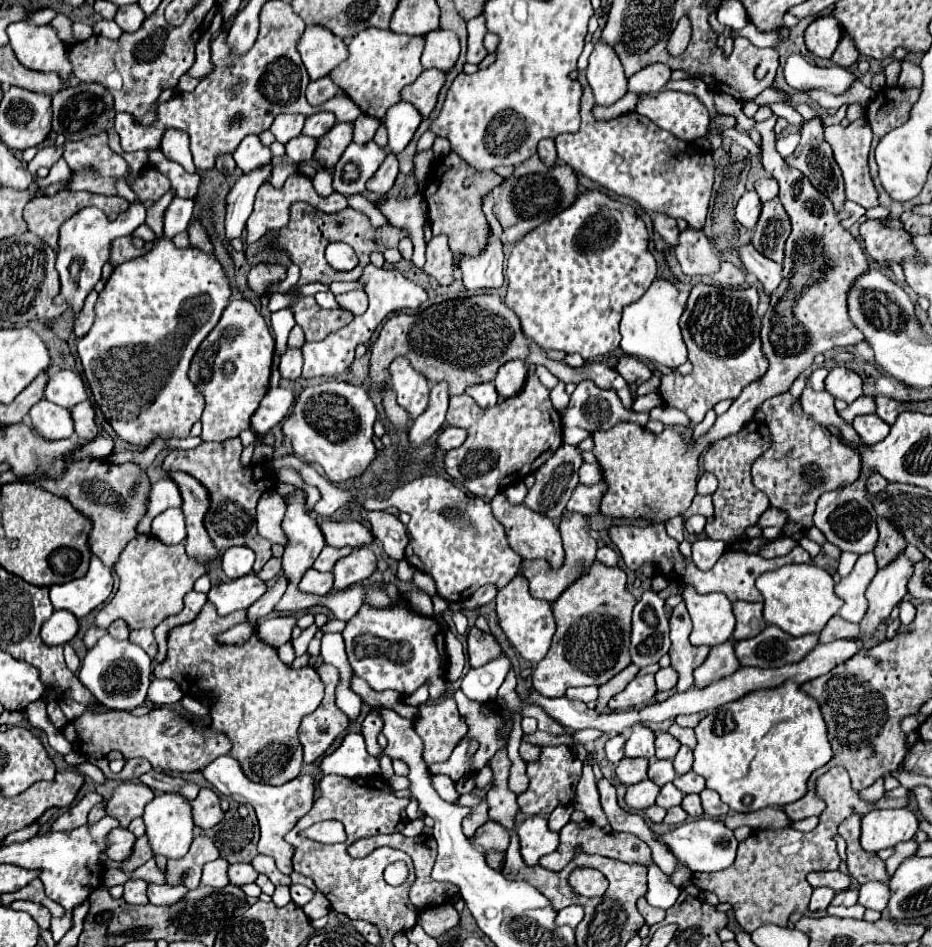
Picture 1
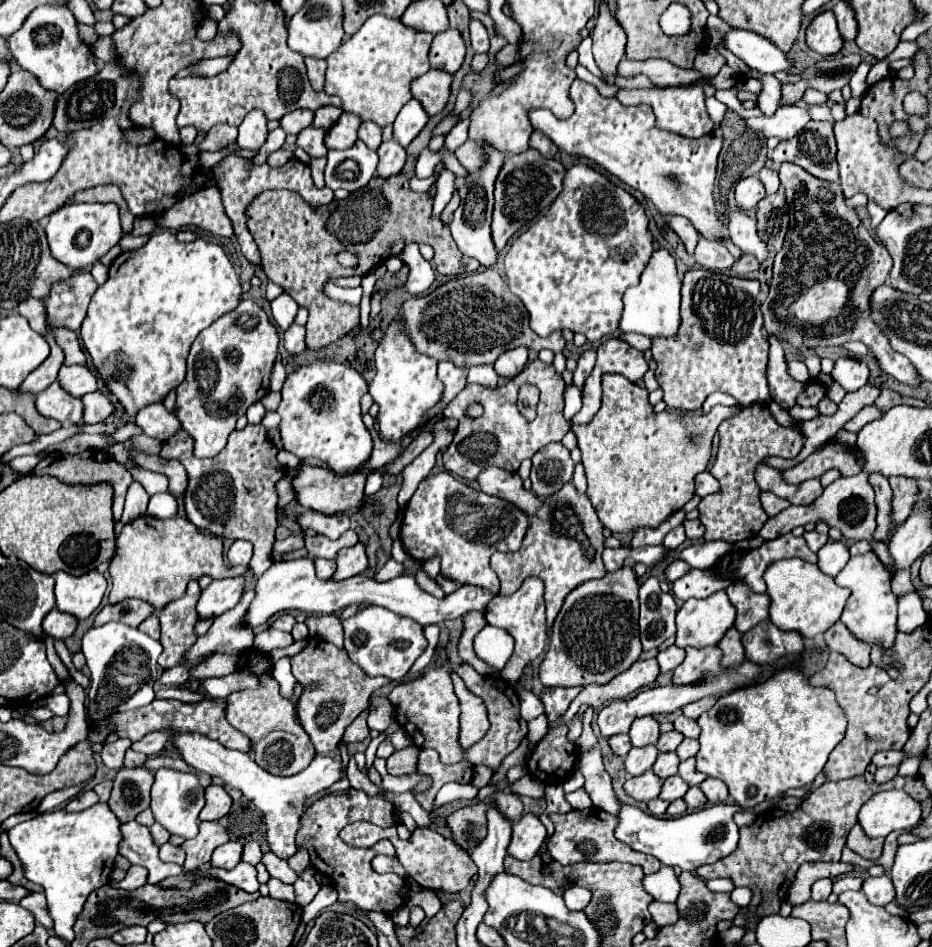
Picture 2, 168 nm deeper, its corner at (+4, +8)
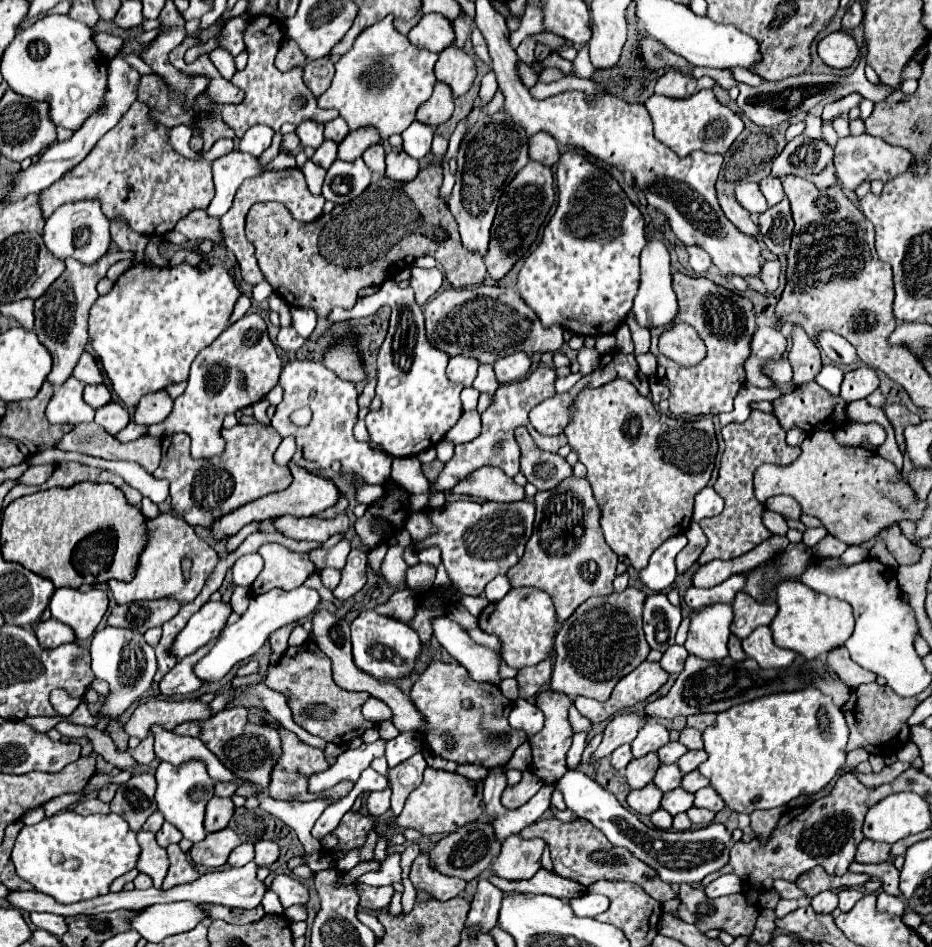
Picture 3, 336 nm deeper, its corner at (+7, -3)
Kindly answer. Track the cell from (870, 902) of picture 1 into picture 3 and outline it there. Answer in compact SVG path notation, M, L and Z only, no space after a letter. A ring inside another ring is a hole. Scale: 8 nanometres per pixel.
M878 892L878 902L876 902L878 912L902 916L904 914L904 900L900 896L890 896L886 892Z

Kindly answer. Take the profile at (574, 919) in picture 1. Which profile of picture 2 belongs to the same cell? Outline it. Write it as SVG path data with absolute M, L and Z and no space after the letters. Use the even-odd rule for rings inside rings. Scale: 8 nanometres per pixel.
M569 887L565 893L563 893L563 897L565 897L565 905L567 905L567 909L571 909L571 911L581 911L581 909L585 909L585 905L591 901L591 897L593 897L593 893L589 891L589 889L585 889L585 887Z

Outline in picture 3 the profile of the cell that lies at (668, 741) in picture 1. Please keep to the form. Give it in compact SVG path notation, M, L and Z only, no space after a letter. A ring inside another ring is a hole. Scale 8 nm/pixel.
M668 742L658 750L658 758L662 764L674 764L682 754L686 754L688 750L680 744L680 742Z

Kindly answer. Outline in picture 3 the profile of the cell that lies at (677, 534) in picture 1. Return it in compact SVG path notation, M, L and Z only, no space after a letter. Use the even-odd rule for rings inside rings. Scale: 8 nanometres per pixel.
M676 534L668 538L654 554L650 556L650 562L646 568L640 570L640 580L654 592L664 592L676 578L676 566L674 558L676 554L686 546L686 536Z

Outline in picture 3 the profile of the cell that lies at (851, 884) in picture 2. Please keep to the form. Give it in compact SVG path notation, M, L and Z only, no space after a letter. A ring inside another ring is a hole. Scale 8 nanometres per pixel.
M846 888L846 890L840 890L840 892L838 892L838 898L840 898L838 908L840 908L842 912L848 912L848 910L852 908L852 904L854 904L854 902L858 902L862 896L864 896L864 894L862 894L860 890L856 890L856 888Z

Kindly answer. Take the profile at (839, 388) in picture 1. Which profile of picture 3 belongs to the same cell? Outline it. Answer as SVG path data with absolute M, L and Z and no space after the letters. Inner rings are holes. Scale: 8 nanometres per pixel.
M860 366L860 368L852 370L852 372L846 372L844 382L840 386L840 396L846 402L862 400L868 394L872 394L876 388L878 388L876 372L872 368L868 368L868 366Z

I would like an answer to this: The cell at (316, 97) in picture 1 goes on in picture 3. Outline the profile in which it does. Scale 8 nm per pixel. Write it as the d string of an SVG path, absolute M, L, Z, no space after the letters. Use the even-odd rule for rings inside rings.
M320 58L320 60L308 60L304 66L304 84L312 90L314 96L322 96L334 76L334 64L332 60Z

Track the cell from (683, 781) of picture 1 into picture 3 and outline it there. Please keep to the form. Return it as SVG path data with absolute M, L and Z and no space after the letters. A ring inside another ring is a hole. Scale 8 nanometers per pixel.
M692 770L690 774L684 774L684 778L682 778L682 788L686 790L686 792L698 792L700 788L704 788L704 786L708 786L710 782L698 772L698 770Z

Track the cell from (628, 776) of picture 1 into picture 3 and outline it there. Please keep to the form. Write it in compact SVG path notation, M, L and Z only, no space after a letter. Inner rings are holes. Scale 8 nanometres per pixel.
M652 752L648 756L642 758L634 758L628 766L626 766L626 782L630 788L642 788L648 782L652 782L656 770L660 766L658 756Z

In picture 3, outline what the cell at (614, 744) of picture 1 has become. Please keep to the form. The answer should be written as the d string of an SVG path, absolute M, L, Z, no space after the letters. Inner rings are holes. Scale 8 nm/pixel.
M624 744L620 748L616 748L612 754L610 754L610 762L616 770L624 770L628 766L628 762L632 760L632 752L630 752L630 744Z

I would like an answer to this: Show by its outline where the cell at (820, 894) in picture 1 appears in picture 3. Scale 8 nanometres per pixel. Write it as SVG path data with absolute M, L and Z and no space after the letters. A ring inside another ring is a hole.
M834 890L820 892L820 894L816 894L816 896L810 900L810 906L812 906L816 912L830 914L830 912L838 906L838 896L836 896Z

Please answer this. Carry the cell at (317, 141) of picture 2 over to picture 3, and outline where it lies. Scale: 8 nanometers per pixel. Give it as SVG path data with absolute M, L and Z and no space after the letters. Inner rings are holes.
M324 140L324 142L316 148L316 152L314 152L314 156L312 156L312 162L328 170L330 164L336 160L336 148L338 148L336 142L332 142L332 140Z

